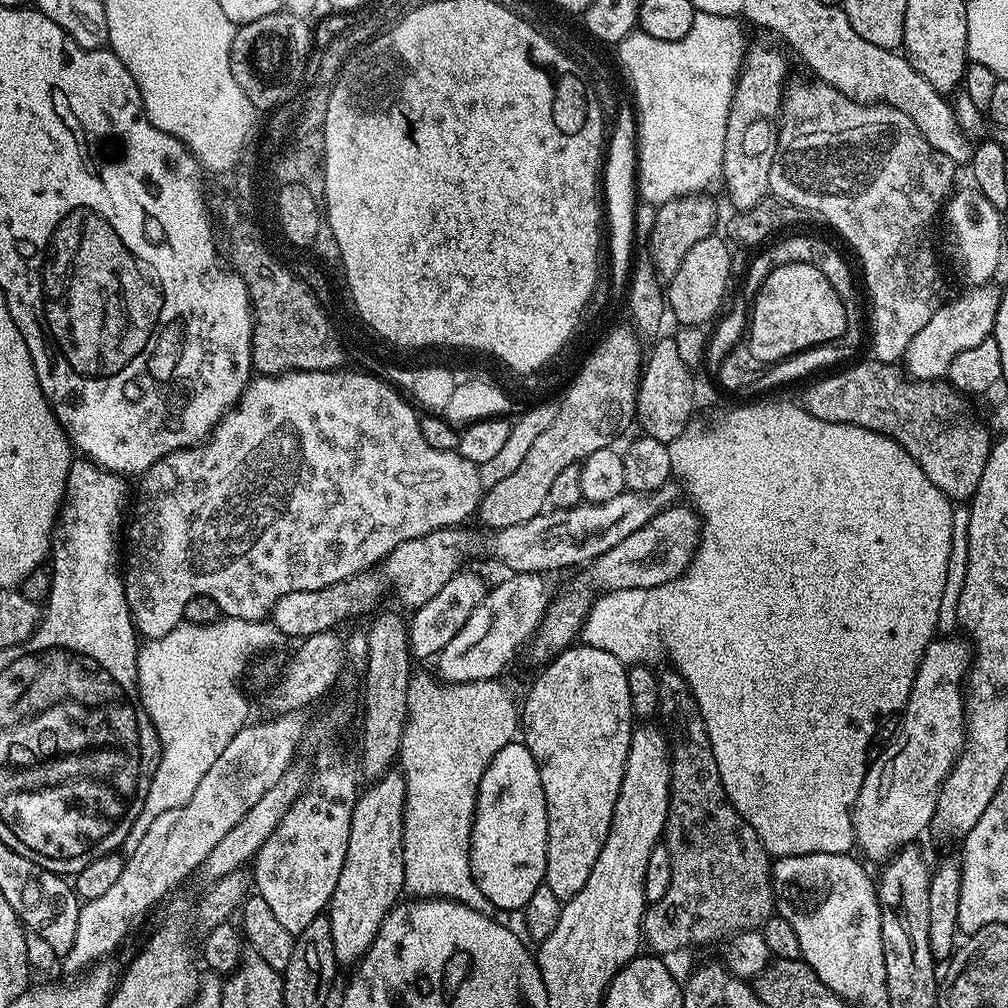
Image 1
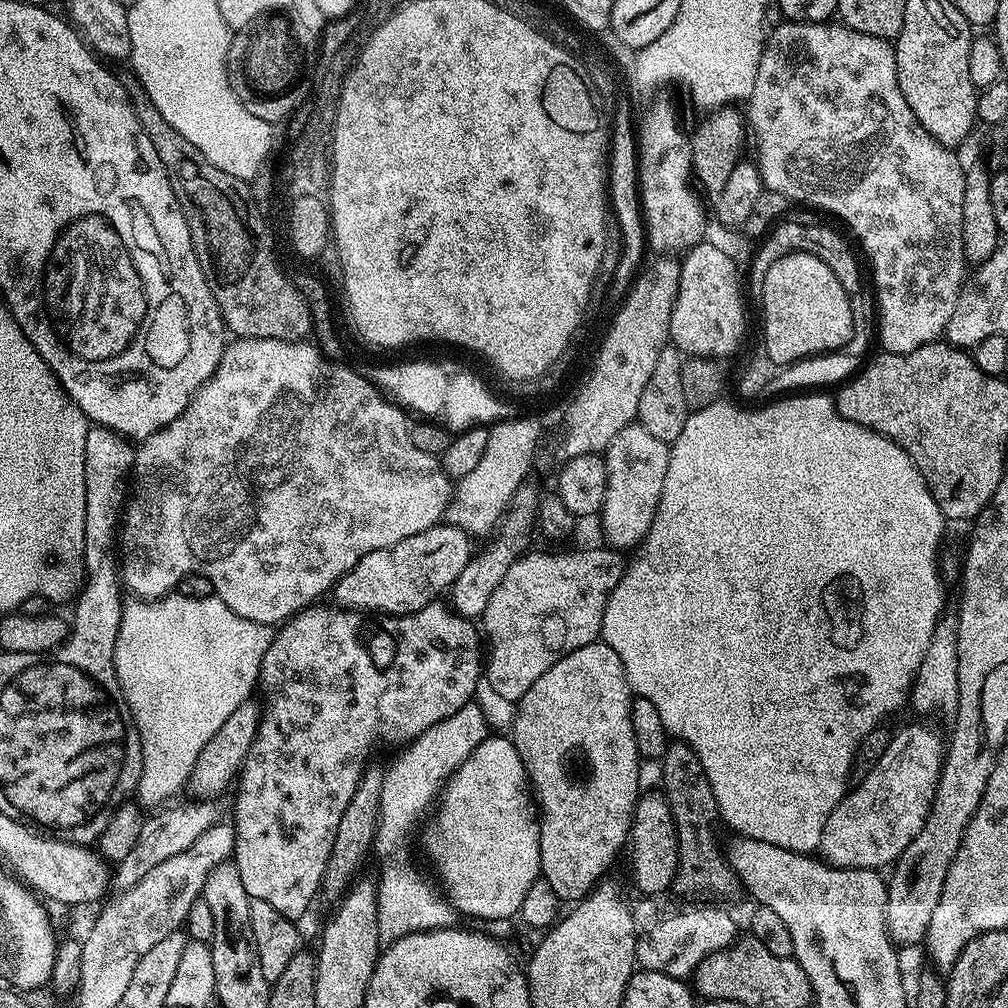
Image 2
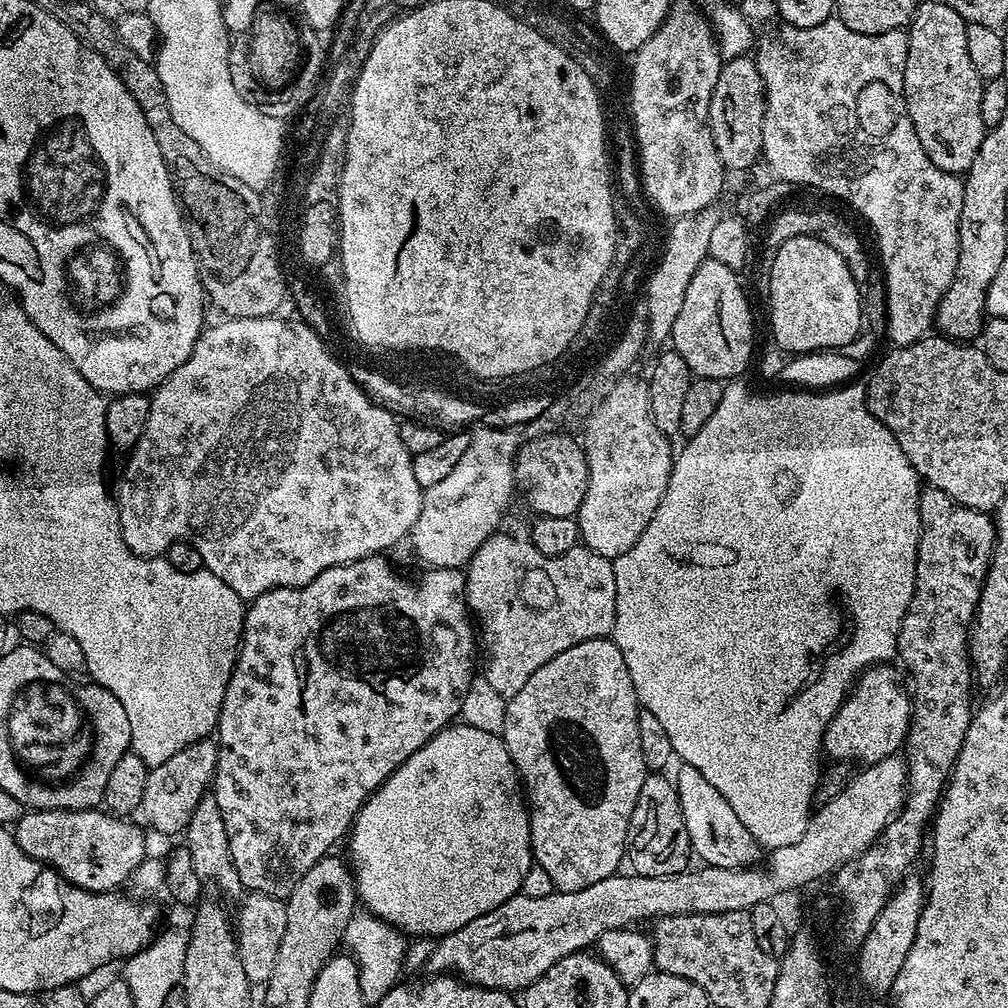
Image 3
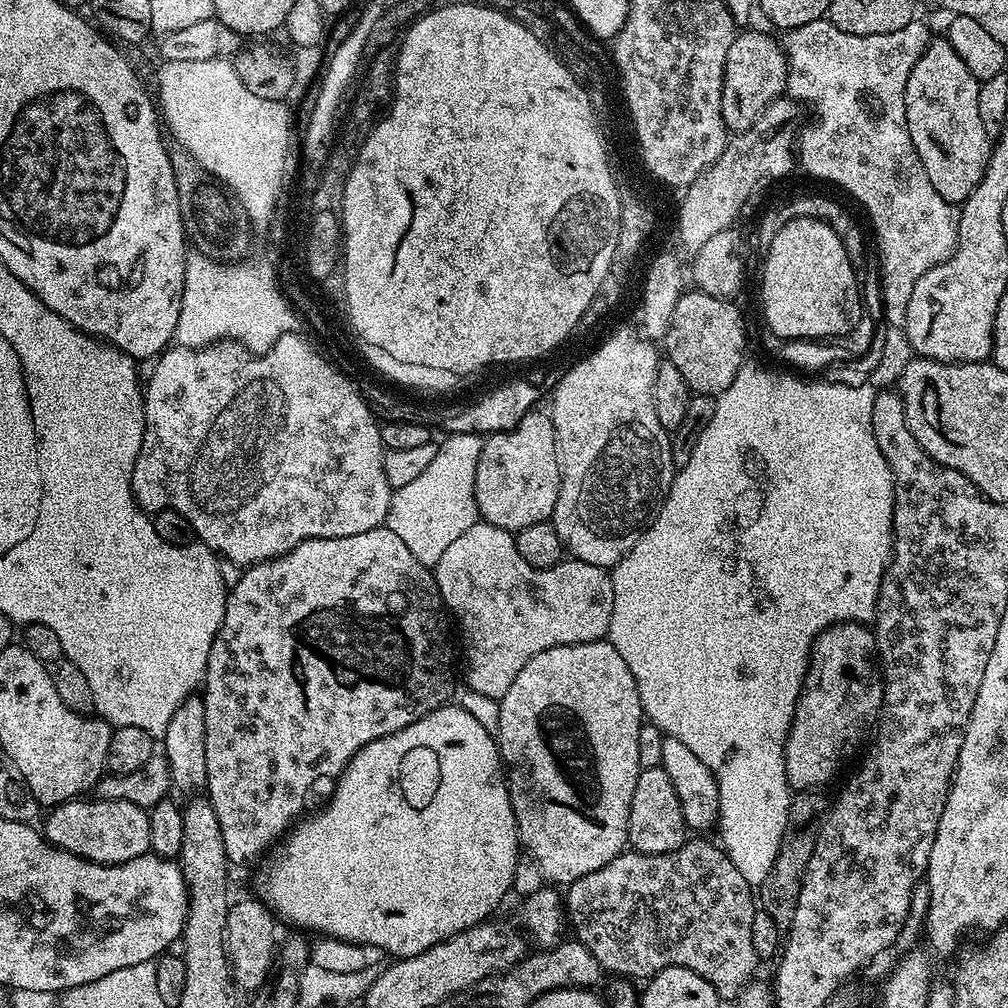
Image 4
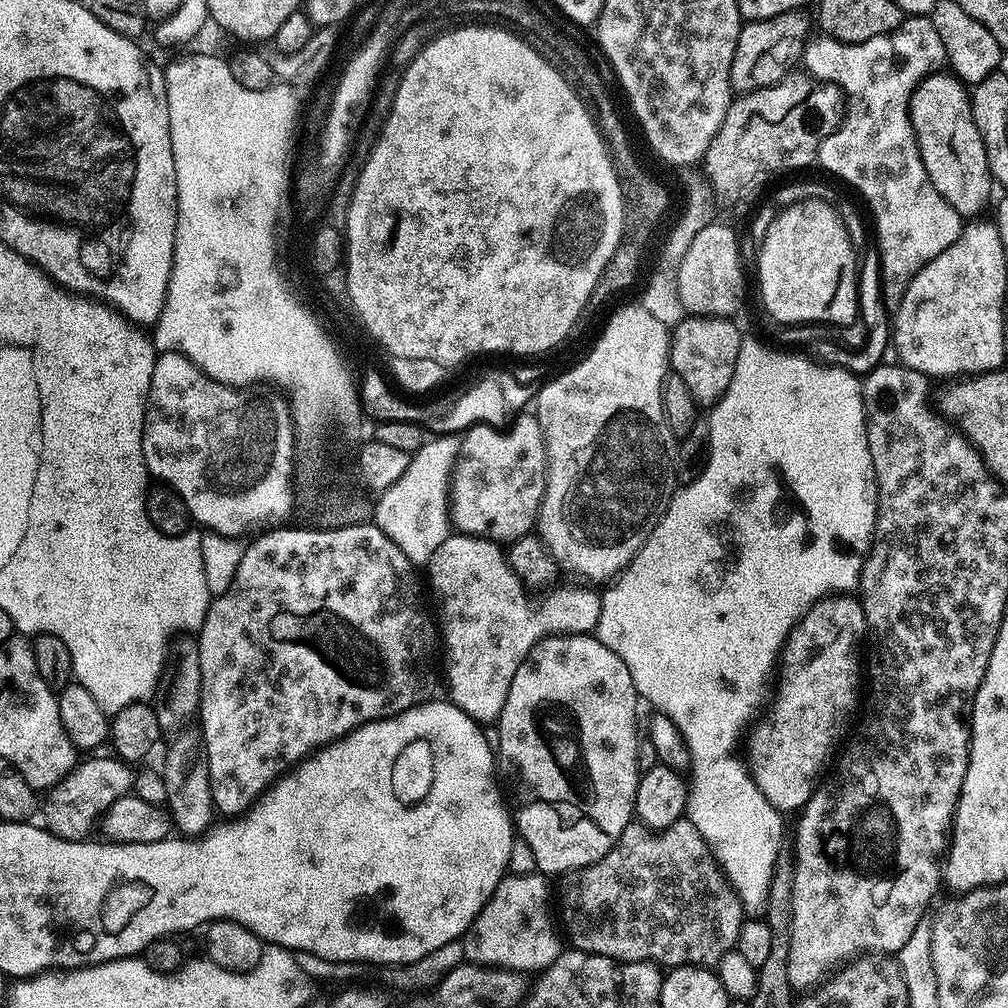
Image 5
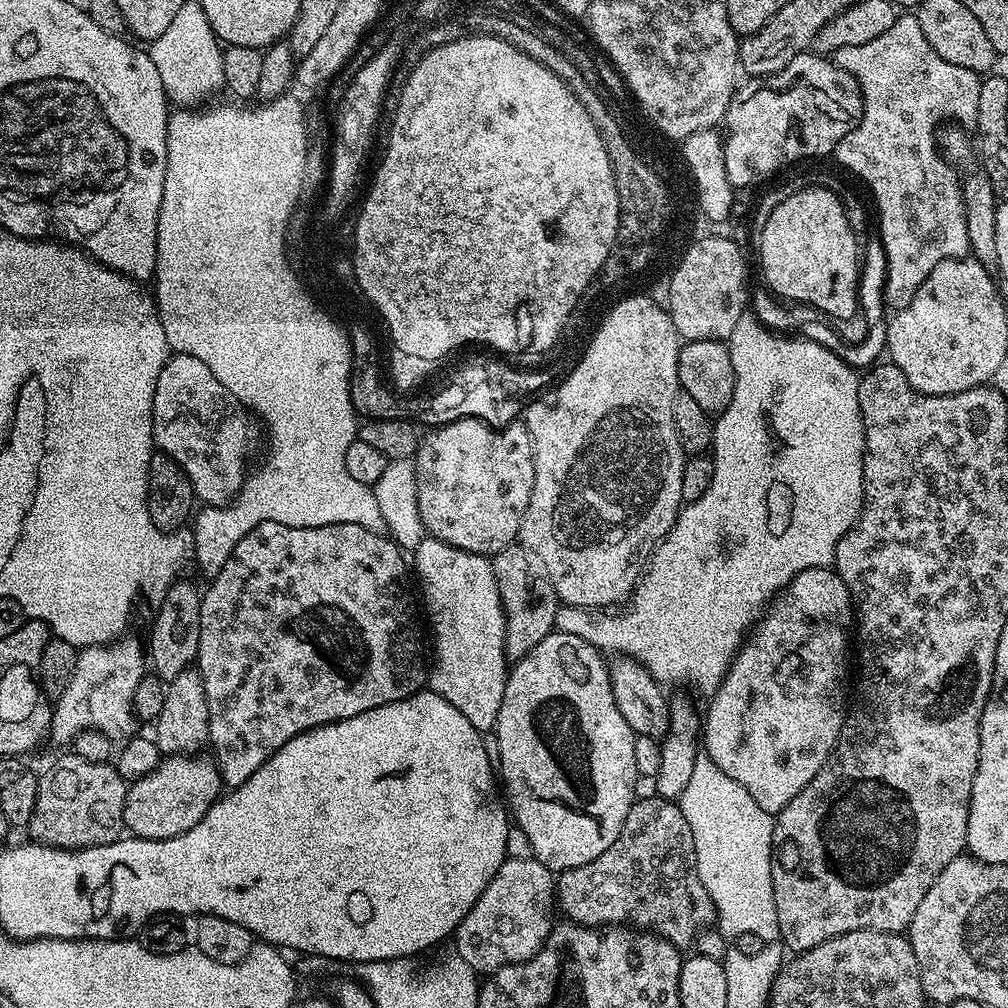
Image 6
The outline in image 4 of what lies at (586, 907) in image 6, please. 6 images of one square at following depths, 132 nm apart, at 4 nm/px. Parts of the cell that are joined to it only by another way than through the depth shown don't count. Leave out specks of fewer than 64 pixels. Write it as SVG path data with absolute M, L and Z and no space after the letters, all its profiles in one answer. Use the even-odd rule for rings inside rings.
M708 838L685 839L681 848L666 854L621 852L606 866L567 885L566 916L570 922L572 919L575 939L583 942L609 973L644 982L670 966L682 966L694 970L694 974L702 974L721 1001L732 1002L757 975L753 923L758 900L753 885L738 874L738 866L730 862L723 847L704 839Z

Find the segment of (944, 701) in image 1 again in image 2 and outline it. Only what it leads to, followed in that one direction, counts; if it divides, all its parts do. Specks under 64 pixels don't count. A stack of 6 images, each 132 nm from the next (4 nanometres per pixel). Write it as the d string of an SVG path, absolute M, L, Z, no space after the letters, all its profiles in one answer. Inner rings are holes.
M912 724L893 735L889 748L882 754L881 760L871 770L861 784L855 785L847 796L838 802L838 806L826 818L822 838L818 849L819 855L835 868L871 868L884 870L895 865L896 859L904 853L906 846L922 830L932 800L936 796L936 784L940 780L940 766L944 762L946 748L940 744L940 736L928 724Z

